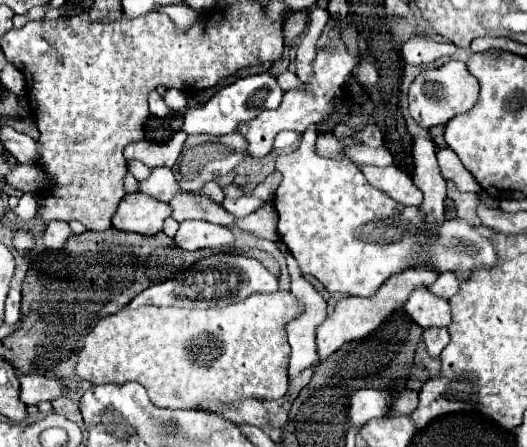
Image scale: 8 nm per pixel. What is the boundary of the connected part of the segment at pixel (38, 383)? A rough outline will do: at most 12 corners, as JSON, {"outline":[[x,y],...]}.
{"outline":[[19,376],[27,406],[51,402],[69,392],[59,380]]}

